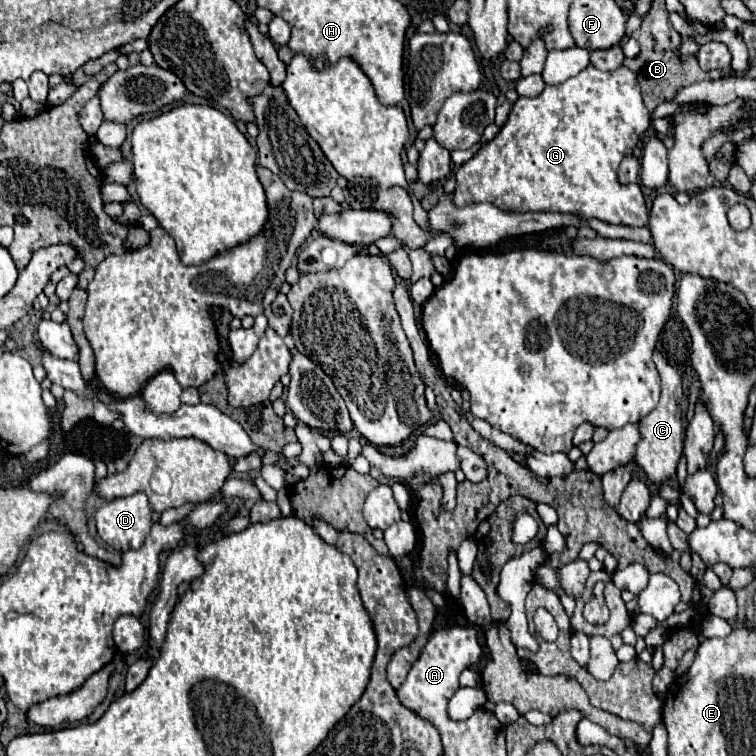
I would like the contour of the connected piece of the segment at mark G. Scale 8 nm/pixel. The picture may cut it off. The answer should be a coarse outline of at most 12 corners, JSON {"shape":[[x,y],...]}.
{"shape":[[589,64],[519,98],[457,172],[457,206],[647,226],[619,162],[635,74]]}

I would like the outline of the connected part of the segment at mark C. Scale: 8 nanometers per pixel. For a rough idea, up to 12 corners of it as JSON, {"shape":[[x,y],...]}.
{"shape":[[659,350],[661,400],[637,422],[635,462],[655,484],[683,452],[679,372]]}

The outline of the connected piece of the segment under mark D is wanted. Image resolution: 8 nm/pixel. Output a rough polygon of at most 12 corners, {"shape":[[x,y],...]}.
{"shape":[[147,496],[97,510],[101,540],[119,552],[141,548],[151,528]]}

